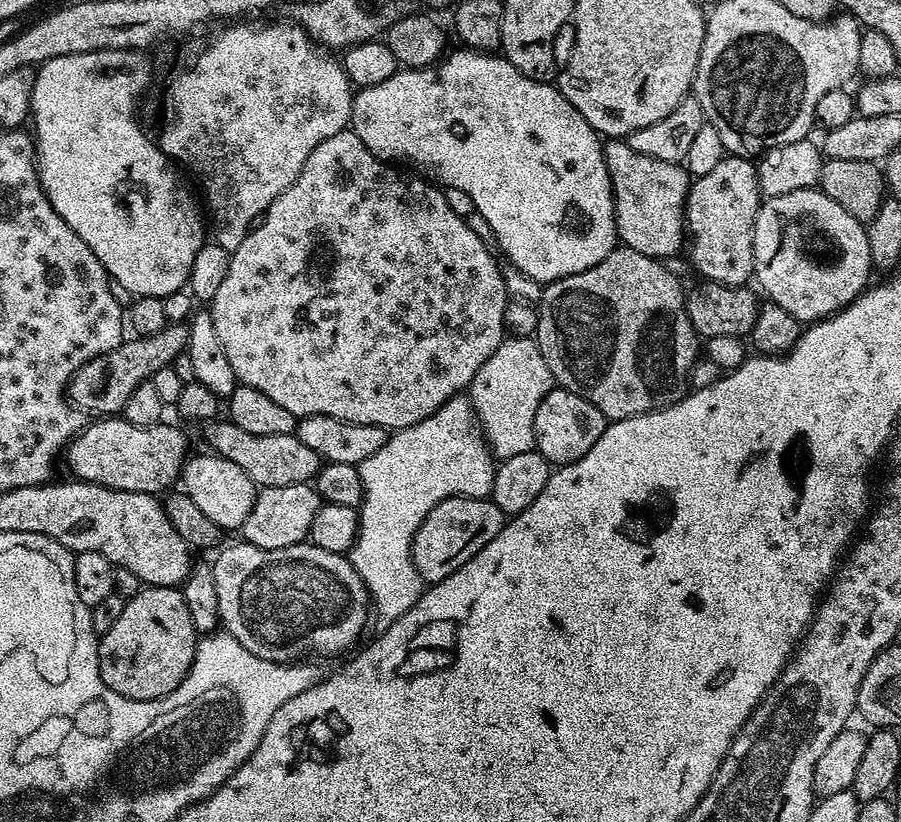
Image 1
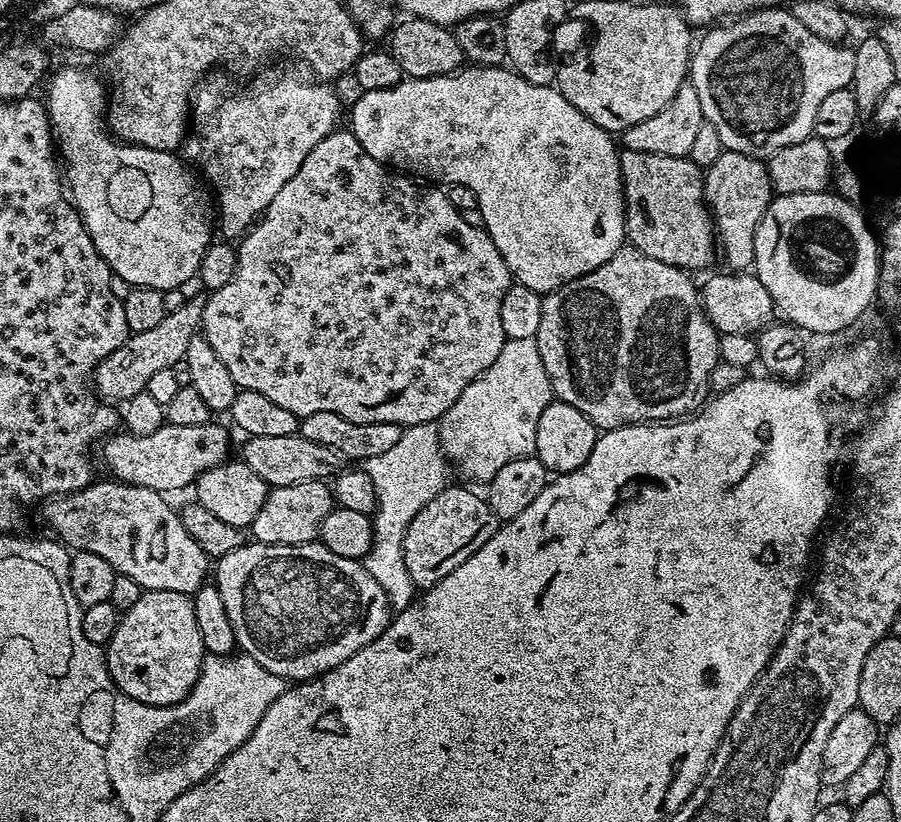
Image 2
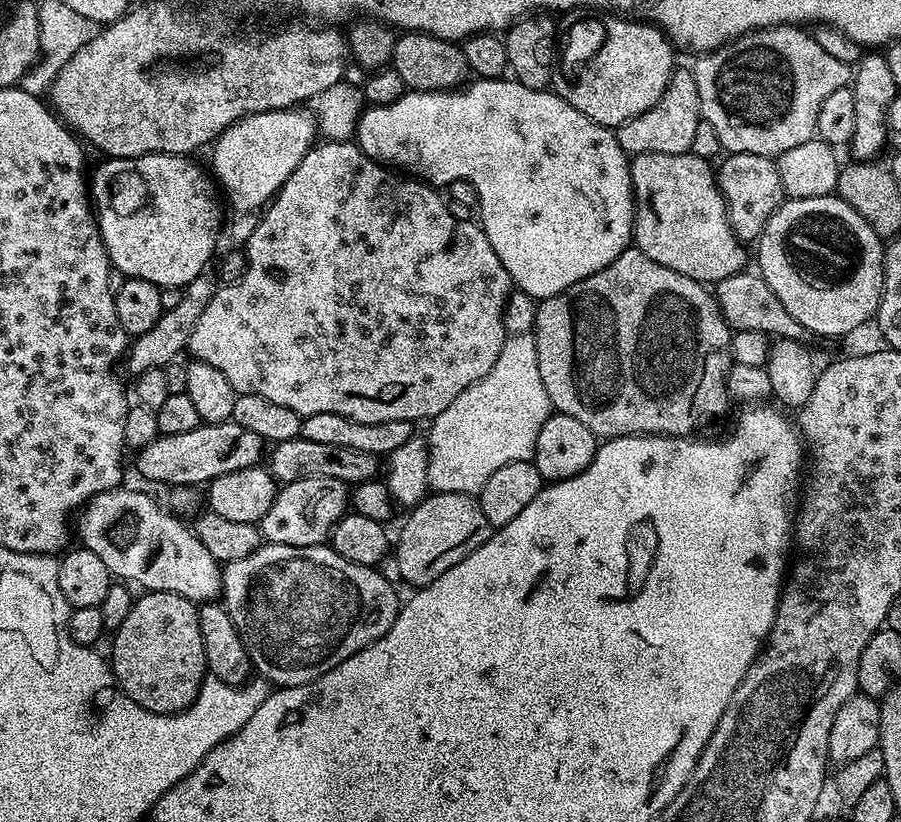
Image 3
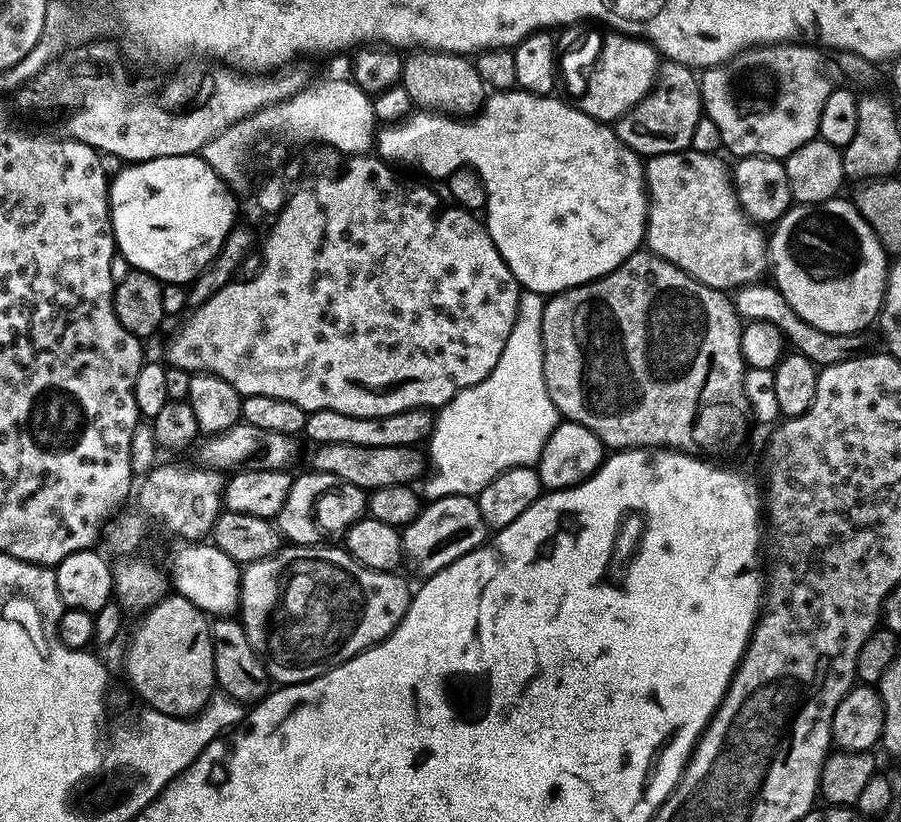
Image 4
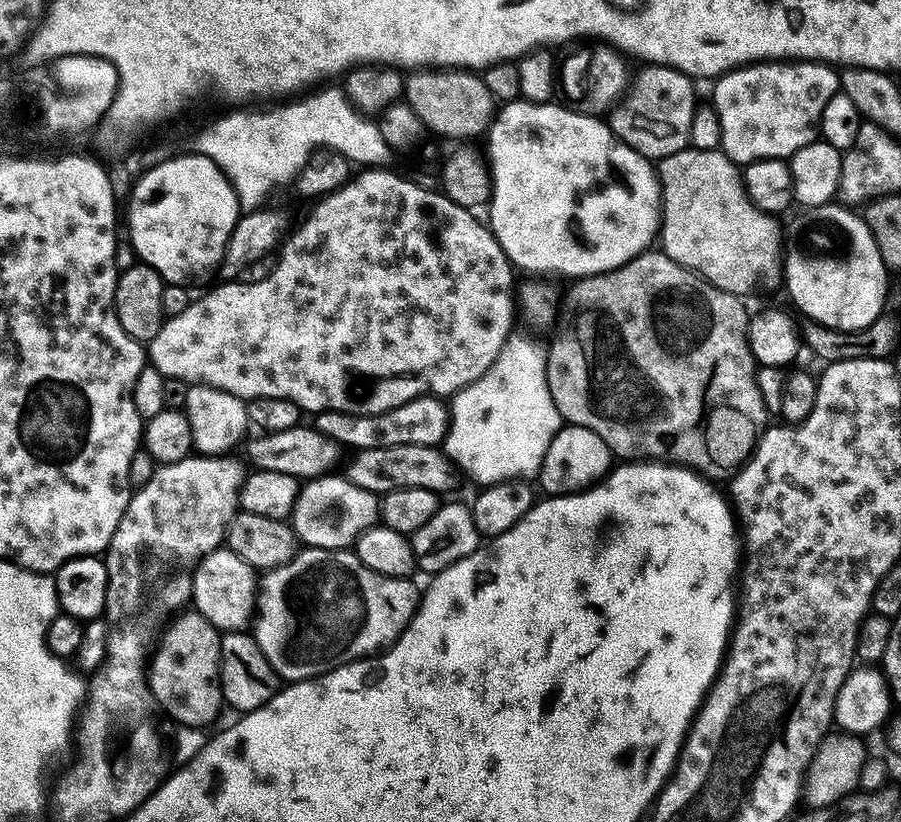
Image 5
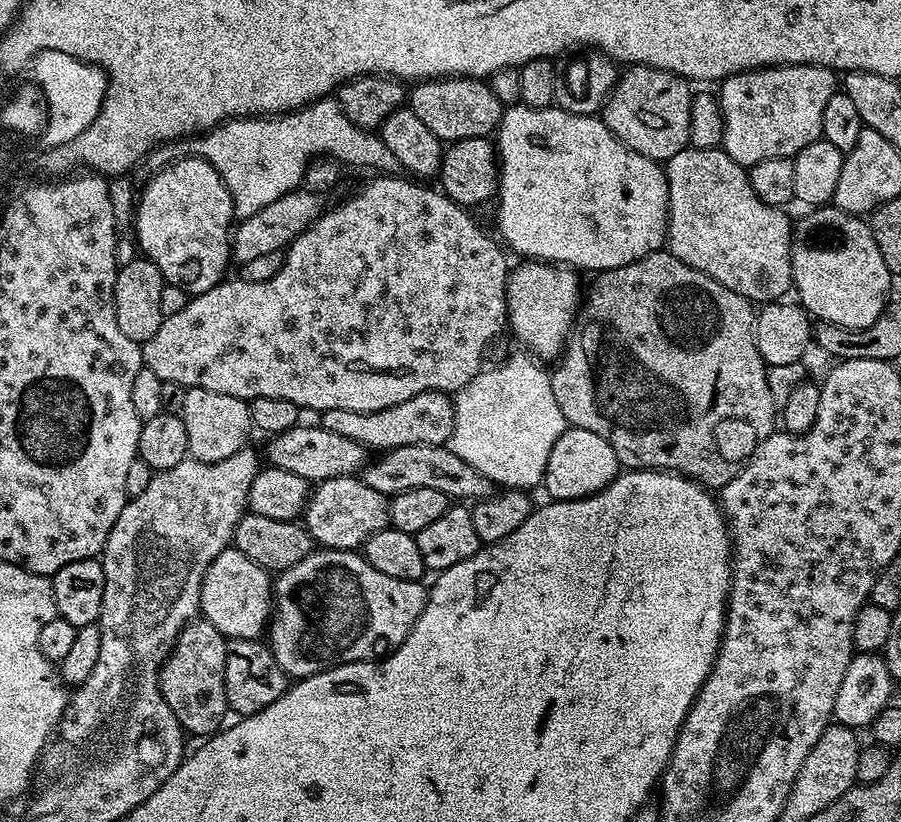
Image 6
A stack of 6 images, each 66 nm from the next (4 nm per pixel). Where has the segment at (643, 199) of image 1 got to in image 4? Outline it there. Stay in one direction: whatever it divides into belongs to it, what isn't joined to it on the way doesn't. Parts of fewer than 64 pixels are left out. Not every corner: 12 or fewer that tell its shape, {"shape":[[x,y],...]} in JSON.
{"shape":[[711,152],[644,164],[647,251],[711,288],[769,267]]}

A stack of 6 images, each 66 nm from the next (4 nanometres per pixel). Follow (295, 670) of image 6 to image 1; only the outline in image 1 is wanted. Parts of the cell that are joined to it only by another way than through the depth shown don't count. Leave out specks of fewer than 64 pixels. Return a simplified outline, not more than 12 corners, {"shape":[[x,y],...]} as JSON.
{"shape":[[311,542],[211,561],[223,631],[279,664],[363,634],[368,587]]}

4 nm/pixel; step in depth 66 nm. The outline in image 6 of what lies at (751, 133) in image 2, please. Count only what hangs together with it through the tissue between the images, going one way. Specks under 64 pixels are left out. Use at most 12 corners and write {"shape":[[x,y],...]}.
{"shape":[[785,64],[719,85],[722,147],[751,166],[821,139],[833,69]]}

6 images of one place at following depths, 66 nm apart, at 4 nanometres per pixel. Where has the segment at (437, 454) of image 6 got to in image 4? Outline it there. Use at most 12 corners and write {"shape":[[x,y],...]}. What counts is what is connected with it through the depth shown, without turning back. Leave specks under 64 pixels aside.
{"shape":[[315,445],[311,471],[365,490],[411,485],[426,472],[416,446]]}

